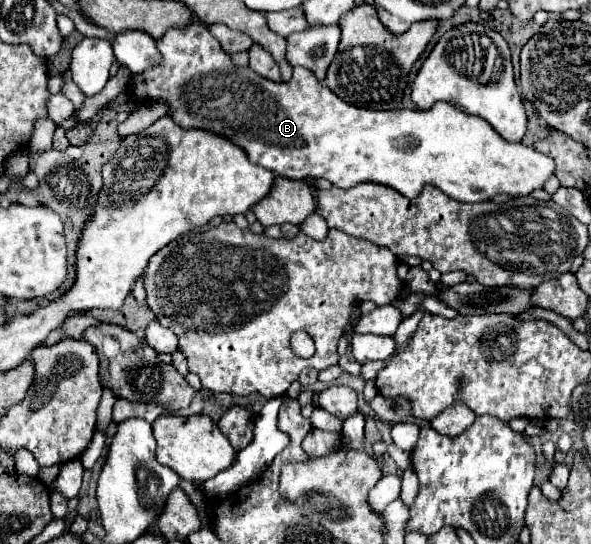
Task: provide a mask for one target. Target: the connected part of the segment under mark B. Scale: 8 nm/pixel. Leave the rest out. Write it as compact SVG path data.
M190 24L188 28L170 28L164 38L158 40L158 50L162 54L162 64L160 66L154 66L152 70L148 70L146 74L138 74L134 76L132 80L132 90L130 94L138 100L168 100L170 104L170 116L174 118L174 122L182 128L202 128L202 130L208 130L208 132L214 132L214 134L220 134L220 136L226 136L230 138L232 142L236 142L238 146L242 146L250 158L250 162L258 164L258 166L264 166L268 170L272 170L274 174L278 176L286 176L286 178L294 178L294 180L302 180L302 178L326 178L330 180L332 184L340 186L340 188L350 188L350 186L356 186L358 182L376 182L376 184L384 184L384 186L390 186L394 190L398 190L400 194L404 194L406 198L416 198L422 190L424 184L434 184L436 188L440 188L442 192L446 192L448 196L456 198L456 200L462 200L462 202L484 202L484 200L490 200L492 196L496 194L510 194L510 196L530 196L534 190L542 188L544 182L554 176L554 160L530 146L524 146L524 144L512 144L508 140L502 140L498 136L498 132L484 120L484 118L478 118L478 116L472 116L472 114L466 114L458 108L454 108L452 104L448 102L436 102L430 110L386 110L386 112L374 112L374 110L364 110L364 108L356 108L352 104L346 104L344 100L340 100L334 92L330 92L330 88L320 82L310 70L298 66L294 70L294 76L292 80L286 84L286 82L272 82L272 80L266 80L262 76L258 76L256 72L252 72L250 68L236 68L230 60L230 56L220 48L218 40L208 32L206 24Z

